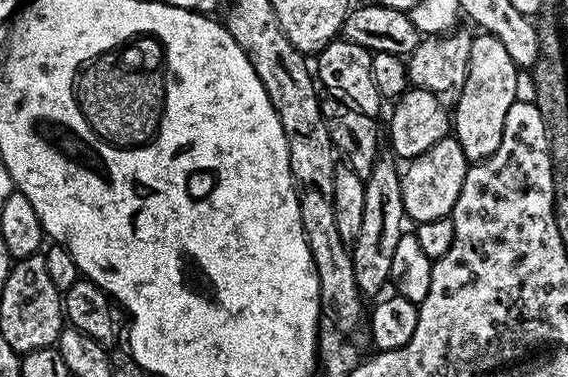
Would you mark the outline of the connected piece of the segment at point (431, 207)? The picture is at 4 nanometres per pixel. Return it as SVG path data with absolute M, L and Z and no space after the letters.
M448 136L437 142L420 157L413 160L408 170L402 173L402 204L404 215L415 224L436 221L437 218L450 215L461 192L469 162L465 158L460 143L453 136Z

